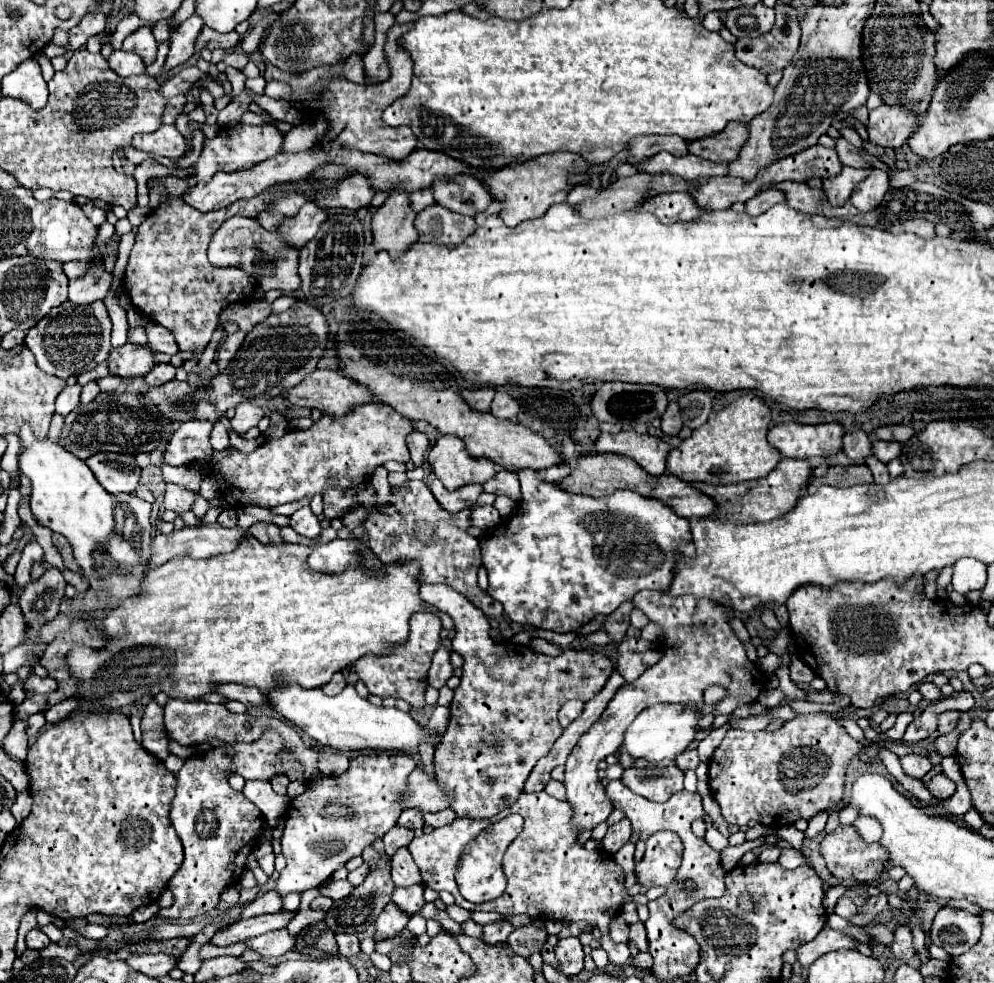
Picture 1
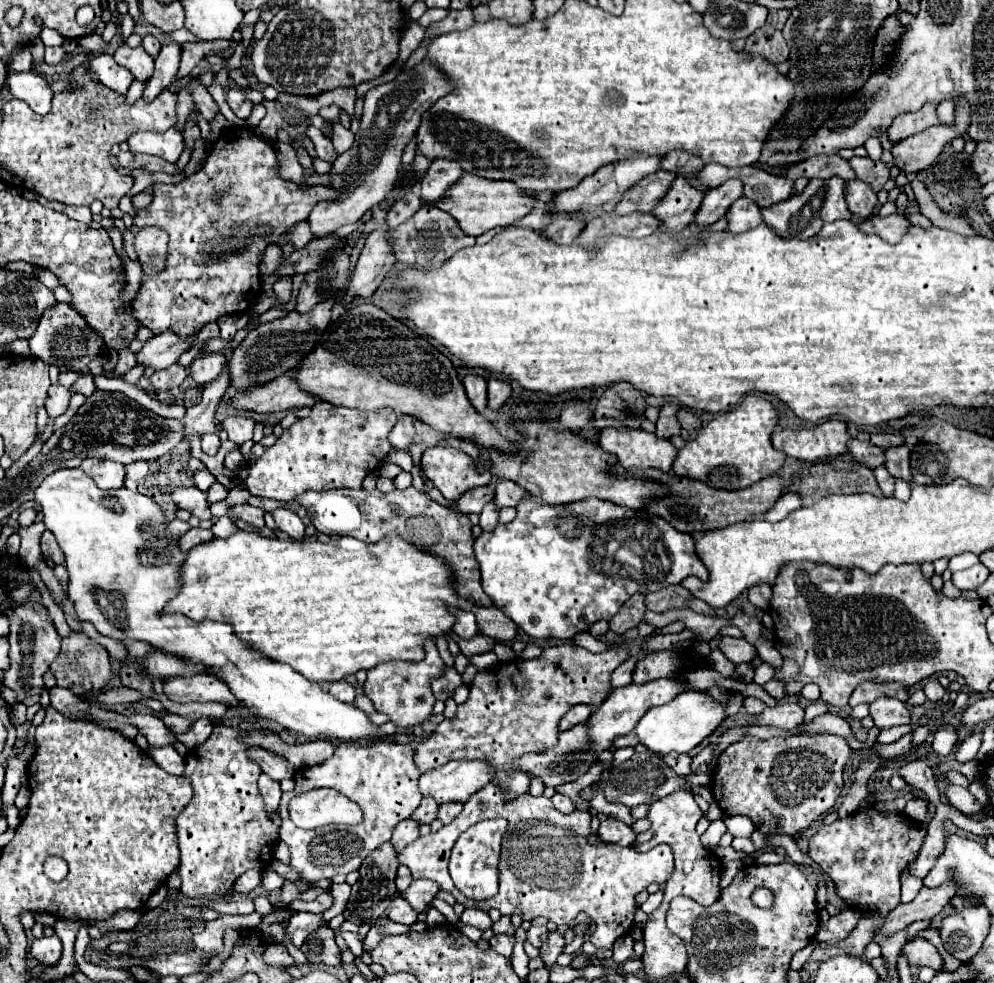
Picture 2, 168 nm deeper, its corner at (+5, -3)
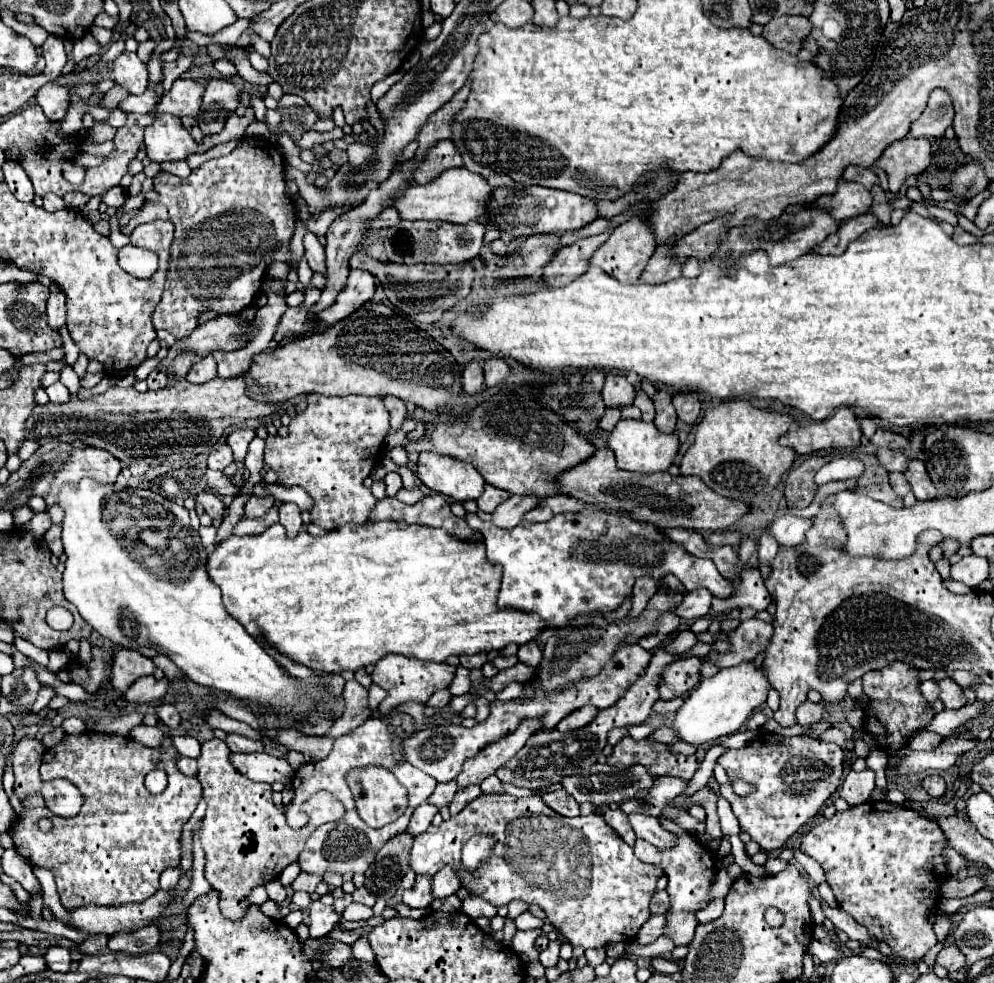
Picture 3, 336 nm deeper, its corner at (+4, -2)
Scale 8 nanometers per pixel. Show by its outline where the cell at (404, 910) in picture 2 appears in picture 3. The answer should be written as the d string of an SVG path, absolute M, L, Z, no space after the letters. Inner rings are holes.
M417 876L415 886L403 892L403 904L409 908L429 908L431 904L431 894L429 894L429 878Z

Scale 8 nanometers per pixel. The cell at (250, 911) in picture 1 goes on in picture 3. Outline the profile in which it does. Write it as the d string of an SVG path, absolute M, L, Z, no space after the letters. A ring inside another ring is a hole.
M301 872L297 878L295 878L295 882L291 884L291 888L297 892L297 890L305 890L305 892L309 892L309 894L313 894L315 892L315 886L321 882L323 878L321 876L315 876L315 874L305 874L305 872Z

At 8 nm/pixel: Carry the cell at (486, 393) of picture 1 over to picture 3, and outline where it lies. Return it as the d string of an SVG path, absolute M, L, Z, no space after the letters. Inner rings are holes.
M471 362L465 366L463 388L467 394L479 394L483 390L483 368L479 362Z

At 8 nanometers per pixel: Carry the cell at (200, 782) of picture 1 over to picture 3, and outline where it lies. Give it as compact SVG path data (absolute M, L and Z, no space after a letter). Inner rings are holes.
M213 738L201 744L201 756L197 758L197 778L203 786L203 800L207 802L207 812L201 820L201 830L199 830L199 840L205 852L205 878L207 882L220 893L219 906L224 916L227 918L243 918L249 902L245 902L245 896L253 886L265 884L275 880L281 870L297 860L301 846L305 844L305 838L313 832L313 826L305 826L299 830L293 830L285 822L285 812L277 810L273 806L273 790L265 782L253 782L247 776L243 776L239 770L233 768L229 760L229 748L223 740Z

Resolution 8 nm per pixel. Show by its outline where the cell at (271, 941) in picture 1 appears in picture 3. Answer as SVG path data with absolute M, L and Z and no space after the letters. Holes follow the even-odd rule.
M319 900L311 902L309 906L309 934L311 938L321 938L333 930L333 924L339 922L339 914L333 910L333 906L325 906Z

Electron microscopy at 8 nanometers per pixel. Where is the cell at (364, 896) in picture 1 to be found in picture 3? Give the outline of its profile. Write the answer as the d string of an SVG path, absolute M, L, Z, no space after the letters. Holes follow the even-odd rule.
M403 832L393 836L375 856L373 866L365 872L365 888L379 896L385 894L395 896L401 886L401 878L409 870L409 850L413 844L413 836Z

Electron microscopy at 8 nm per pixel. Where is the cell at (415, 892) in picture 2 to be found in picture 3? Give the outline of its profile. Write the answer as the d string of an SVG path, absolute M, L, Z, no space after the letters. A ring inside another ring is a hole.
M445 866L431 878L431 892L433 898L447 898L459 890L459 876L453 868Z

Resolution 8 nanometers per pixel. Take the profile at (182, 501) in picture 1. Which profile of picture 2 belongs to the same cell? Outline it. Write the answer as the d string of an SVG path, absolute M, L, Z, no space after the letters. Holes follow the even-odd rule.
M180 487L180 489L176 489L172 493L172 499L174 499L174 503L180 509L188 509L194 517L198 517L198 519L212 519L208 497L206 497L206 493L198 491L196 487L190 487L190 489Z

